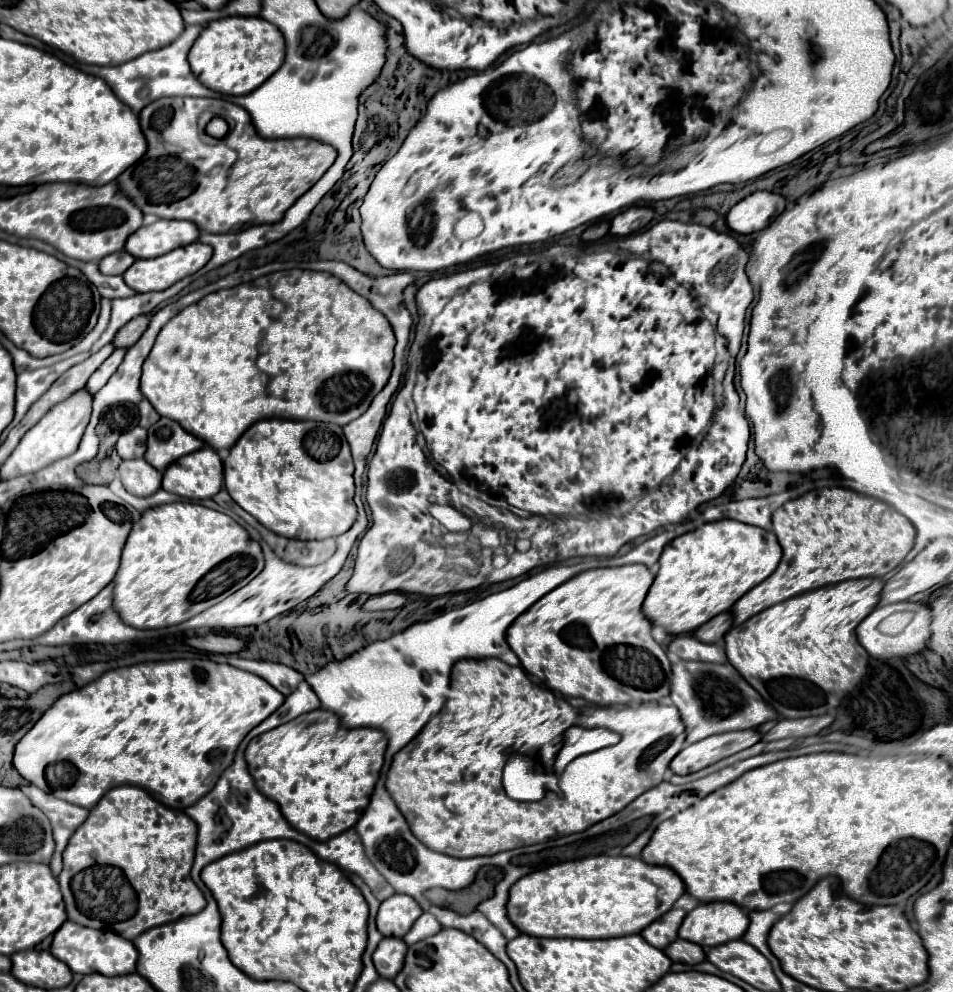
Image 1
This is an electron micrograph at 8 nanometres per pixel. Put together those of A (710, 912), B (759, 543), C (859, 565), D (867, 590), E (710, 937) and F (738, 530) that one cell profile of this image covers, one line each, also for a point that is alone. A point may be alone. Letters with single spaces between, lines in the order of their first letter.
A E
B F
C
D

